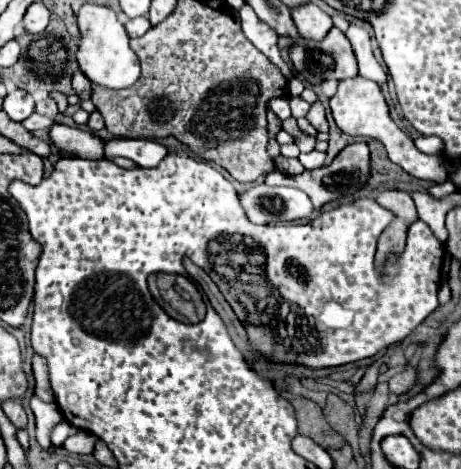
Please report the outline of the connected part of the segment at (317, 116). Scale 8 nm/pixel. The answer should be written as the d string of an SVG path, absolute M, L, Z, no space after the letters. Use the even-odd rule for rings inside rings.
M314 102L310 112L306 114L308 122L318 130L318 132L328 132L328 120L326 120L326 110L320 102Z

